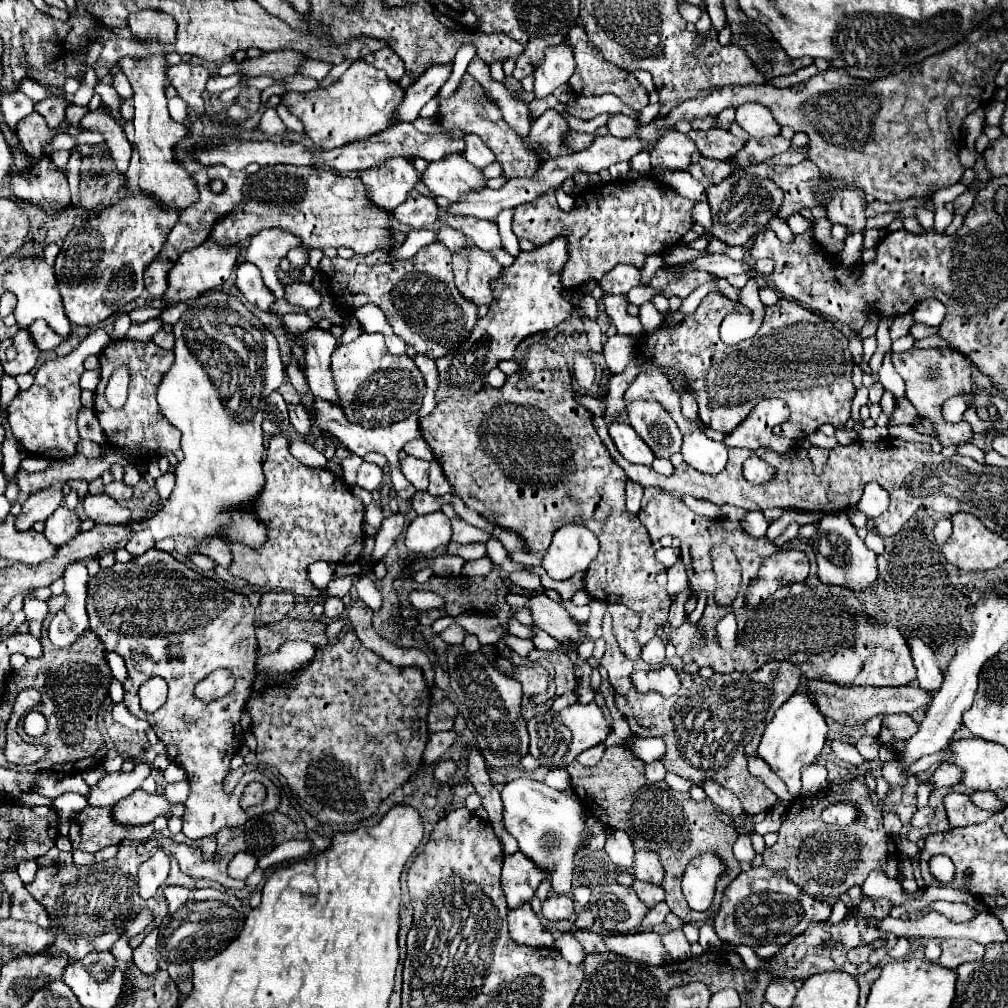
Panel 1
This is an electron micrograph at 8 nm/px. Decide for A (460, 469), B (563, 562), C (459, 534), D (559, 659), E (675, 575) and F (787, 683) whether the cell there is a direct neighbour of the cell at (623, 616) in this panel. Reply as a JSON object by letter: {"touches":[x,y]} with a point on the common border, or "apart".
{"A":{"touches":[636,614]},"B":"apart","C":"apart","D":"apart","E":"apart","F":{"touches":[618,642]}}

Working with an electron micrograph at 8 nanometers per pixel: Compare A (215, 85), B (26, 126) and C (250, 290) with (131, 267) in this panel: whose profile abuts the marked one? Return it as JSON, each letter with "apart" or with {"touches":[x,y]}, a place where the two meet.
{"A":"apart","B":"apart","C":"apart"}

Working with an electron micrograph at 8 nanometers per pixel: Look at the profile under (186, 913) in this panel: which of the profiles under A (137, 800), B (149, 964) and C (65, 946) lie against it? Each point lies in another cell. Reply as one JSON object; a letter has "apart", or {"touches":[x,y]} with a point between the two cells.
{"A":"apart","B":{"touches":[156,949]},"C":{"touches":[167,906]}}

